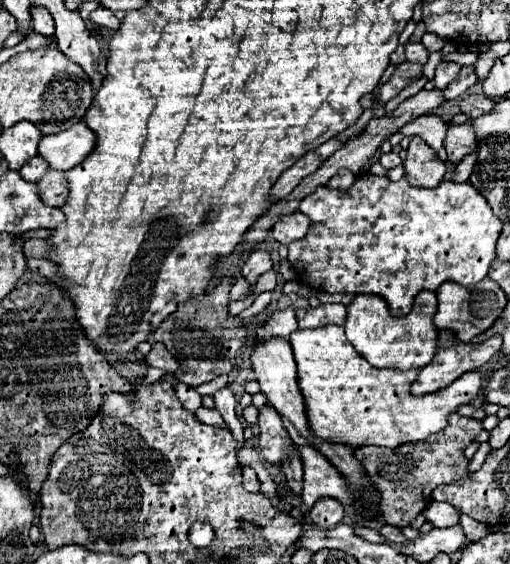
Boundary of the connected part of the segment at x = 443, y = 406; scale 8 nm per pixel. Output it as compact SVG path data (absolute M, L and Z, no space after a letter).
M343 327L299 329L291 335L291 347L313 435L351 447L397 447L409 441L425 441L429 435L445 429L451 413L461 405L475 401L483 385L483 373L471 371L445 389L427 395L413 395L409 387L417 379L419 369L397 371L373 367L347 341Z

